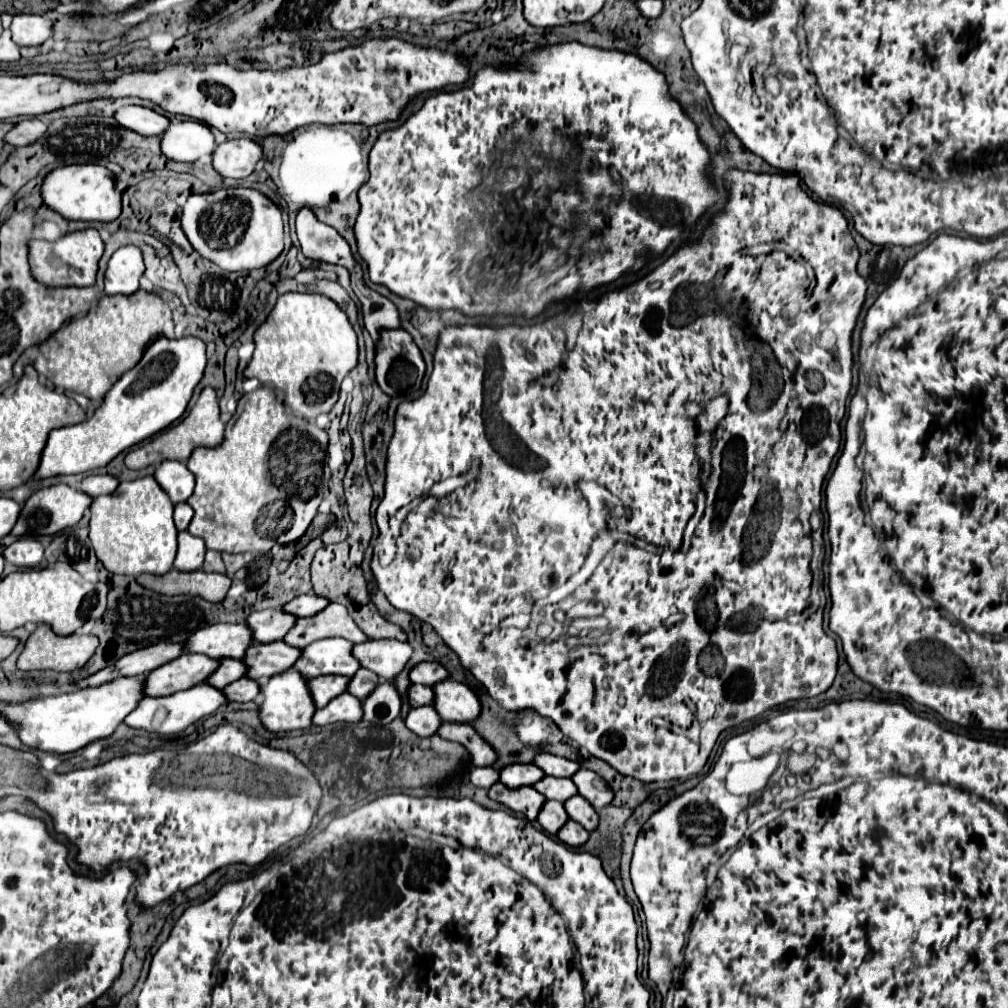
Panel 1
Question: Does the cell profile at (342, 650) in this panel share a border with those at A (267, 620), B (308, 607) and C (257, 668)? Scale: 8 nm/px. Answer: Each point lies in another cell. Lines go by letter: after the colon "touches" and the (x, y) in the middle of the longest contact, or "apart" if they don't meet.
A: apart
B: apart
C: touches (297, 659)

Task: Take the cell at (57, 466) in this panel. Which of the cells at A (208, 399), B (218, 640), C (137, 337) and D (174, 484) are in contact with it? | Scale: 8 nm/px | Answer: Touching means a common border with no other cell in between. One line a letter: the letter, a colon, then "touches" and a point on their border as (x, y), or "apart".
A: touches (159, 432)
B: apart
C: touches (136, 362)
D: apart

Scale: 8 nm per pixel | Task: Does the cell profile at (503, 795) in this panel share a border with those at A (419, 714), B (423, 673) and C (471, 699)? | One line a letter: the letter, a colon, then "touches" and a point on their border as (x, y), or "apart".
A: apart
B: apart
C: apart

